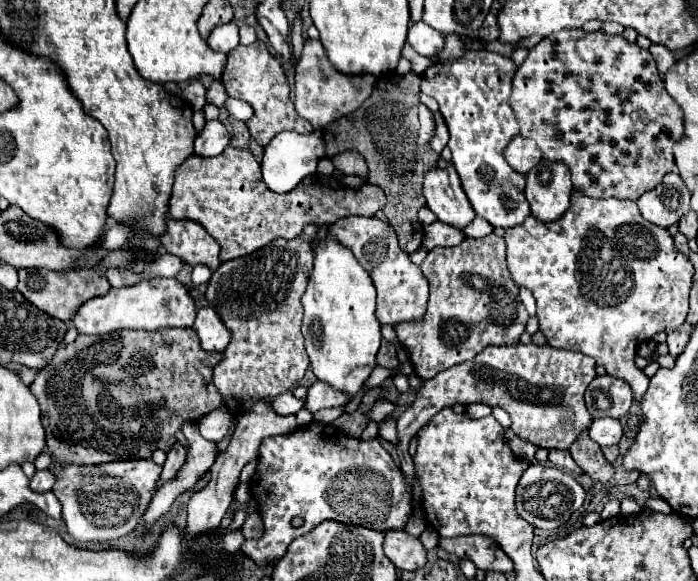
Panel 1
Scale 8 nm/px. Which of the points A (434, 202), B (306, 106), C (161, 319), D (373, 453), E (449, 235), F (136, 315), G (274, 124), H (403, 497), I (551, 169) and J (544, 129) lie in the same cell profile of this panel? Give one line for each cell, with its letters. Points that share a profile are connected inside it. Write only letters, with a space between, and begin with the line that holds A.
A
B
C F
D H
E
G
I
J

